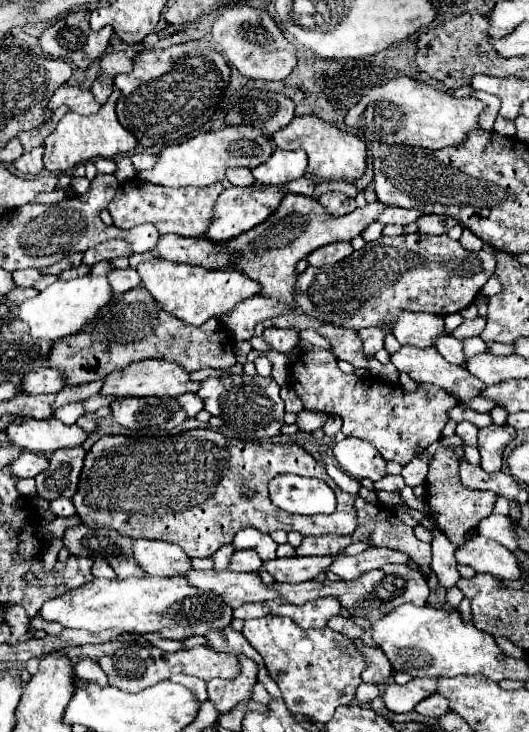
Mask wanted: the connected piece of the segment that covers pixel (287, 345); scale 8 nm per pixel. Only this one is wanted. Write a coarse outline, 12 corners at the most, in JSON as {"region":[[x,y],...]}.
{"region":[[266,328],[262,338],[276,352],[290,352],[298,344],[296,330]]}

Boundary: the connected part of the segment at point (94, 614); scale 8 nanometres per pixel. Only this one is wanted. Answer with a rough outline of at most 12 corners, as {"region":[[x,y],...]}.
{"region":[[94,578],[40,618],[186,640],[232,608],[184,578]]}

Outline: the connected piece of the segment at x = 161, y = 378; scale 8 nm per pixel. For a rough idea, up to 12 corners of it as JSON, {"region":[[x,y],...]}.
{"region":[[140,360],[104,378],[100,394],[174,398],[196,392],[188,372]]}

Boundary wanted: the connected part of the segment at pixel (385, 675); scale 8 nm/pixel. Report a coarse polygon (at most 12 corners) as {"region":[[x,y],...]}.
{"region":[[354,640],[368,662],[362,680],[386,684],[392,666],[380,648]]}

